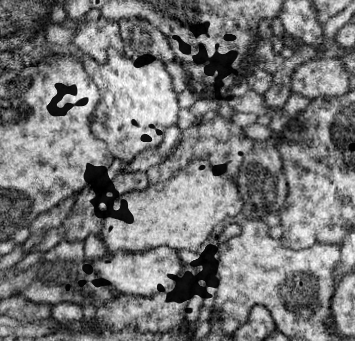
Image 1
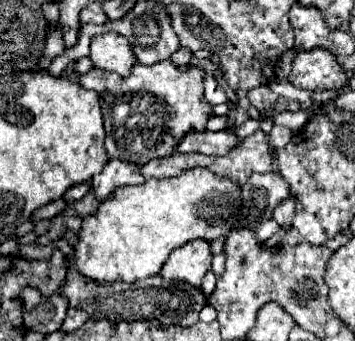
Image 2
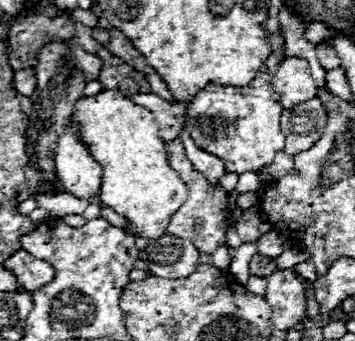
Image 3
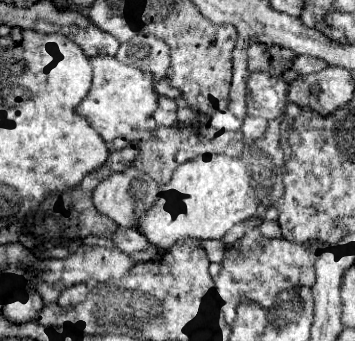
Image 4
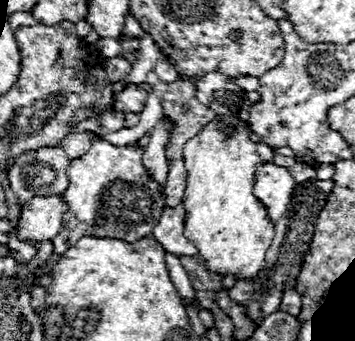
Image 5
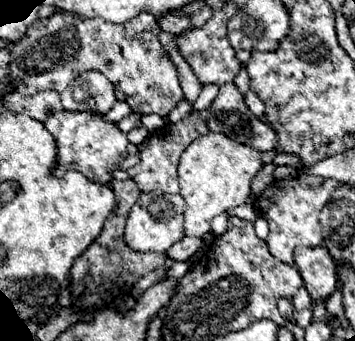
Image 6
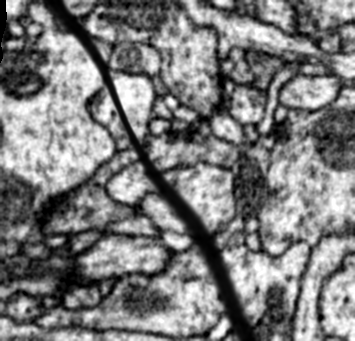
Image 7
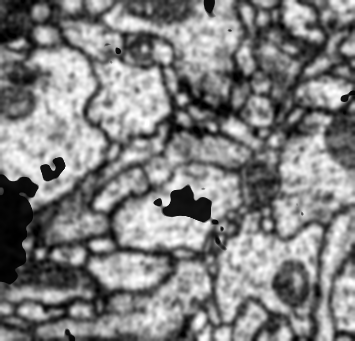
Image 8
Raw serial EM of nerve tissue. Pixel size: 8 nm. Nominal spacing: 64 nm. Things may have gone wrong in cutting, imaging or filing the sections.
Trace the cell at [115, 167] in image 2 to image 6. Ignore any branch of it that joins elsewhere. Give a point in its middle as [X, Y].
[157, 220]

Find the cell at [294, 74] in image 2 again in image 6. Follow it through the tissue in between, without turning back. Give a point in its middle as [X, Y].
[263, 24]

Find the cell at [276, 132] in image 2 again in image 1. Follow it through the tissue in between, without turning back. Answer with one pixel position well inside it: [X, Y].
[256, 132]

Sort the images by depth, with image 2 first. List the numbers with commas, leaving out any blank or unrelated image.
2, 5, 3, 1, 8, 7, 4, 6

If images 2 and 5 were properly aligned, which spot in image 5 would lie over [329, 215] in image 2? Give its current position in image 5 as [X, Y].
[258, 37]

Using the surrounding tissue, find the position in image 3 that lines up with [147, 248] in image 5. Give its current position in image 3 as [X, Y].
[183, 89]

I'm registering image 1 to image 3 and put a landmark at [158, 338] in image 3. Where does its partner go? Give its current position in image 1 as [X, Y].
[348, 213]

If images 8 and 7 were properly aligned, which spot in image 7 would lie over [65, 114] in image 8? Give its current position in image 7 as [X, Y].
[71, 104]

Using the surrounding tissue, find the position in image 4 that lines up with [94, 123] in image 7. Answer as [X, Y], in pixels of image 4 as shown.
[88, 130]

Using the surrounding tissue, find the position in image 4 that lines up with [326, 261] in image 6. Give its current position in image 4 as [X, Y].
[259, 323]

